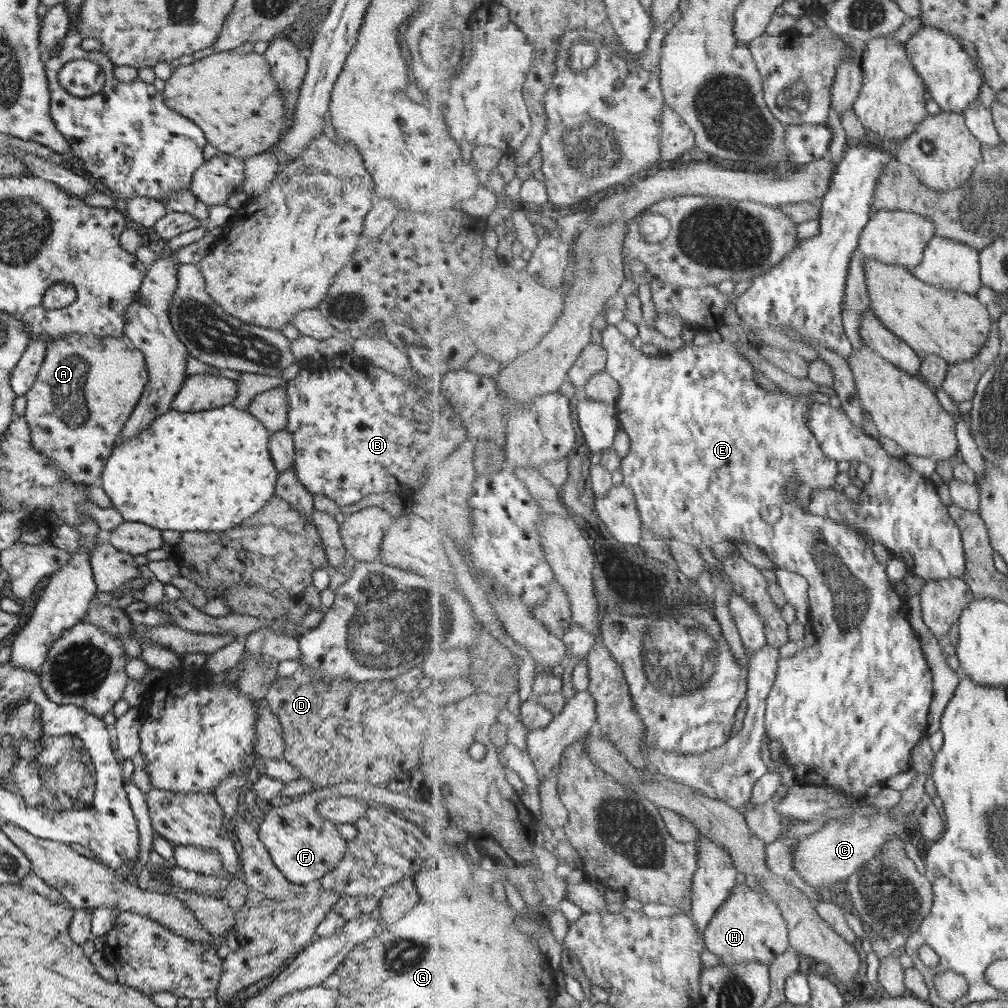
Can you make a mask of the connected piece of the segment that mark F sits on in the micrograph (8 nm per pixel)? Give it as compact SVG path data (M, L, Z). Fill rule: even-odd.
M309 798L290 799L280 802L277 807L261 819L256 836L270 856L277 870L292 883L305 885L311 880L319 880L337 866L344 855L346 842L341 838L338 826L323 819L315 806L317 801Z

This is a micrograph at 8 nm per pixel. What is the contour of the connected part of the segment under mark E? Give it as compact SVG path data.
M608 325L602 332L602 344L607 351L606 371L618 380L622 386L622 396L618 398L618 417L630 438L630 449L622 460L621 474L623 483L630 486L635 494L637 506L640 510L644 527L650 529L656 538L675 540L689 543L695 548L699 546L713 546L725 540L729 542L754 543L761 548L767 557L775 564L775 568L790 570L802 574L810 584L810 625L817 635L817 644L804 647L792 657L782 657L779 661L775 684L769 694L766 705L766 735L781 745L785 757L785 764L795 771L795 781L798 784L819 785L831 787L844 793L870 795L883 783L902 772L912 769L912 753L928 731L931 704L934 702L934 672L930 661L923 650L922 640L914 631L910 623L910 607L905 600L895 592L894 583L887 572L887 562L879 562L873 552L873 541L864 537L853 525L838 523L835 519L828 519L805 511L810 505L815 491L833 489L839 468L837 459L827 456L822 449L814 431L810 429L808 412L817 405L809 395L786 393L782 389L765 390L755 378L759 370L753 362L739 352L739 348L729 341L719 344L709 343L706 346L693 346L691 343L672 354L665 356L645 356L641 350L633 347L632 340L619 332L615 325Z

